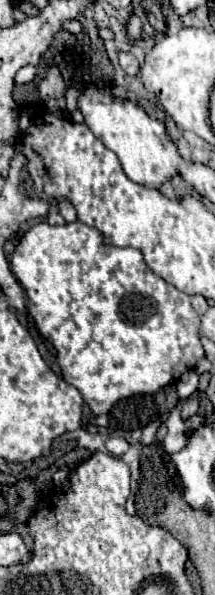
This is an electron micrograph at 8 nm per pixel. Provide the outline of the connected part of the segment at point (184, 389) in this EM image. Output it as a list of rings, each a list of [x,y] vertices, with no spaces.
[[[188,370],[184,376],[180,376],[180,382],[178,382],[180,398],[192,396],[196,390],[198,390],[198,374],[196,370]]]

